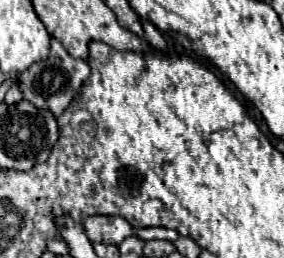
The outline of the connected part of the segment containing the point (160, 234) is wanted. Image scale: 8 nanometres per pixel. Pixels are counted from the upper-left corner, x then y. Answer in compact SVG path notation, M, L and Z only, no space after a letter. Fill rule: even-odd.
M147 227L147 229L139 229L137 235L143 241L151 241L151 239L167 239L167 241L175 241L179 237L177 231L173 229L165 229L165 227Z

